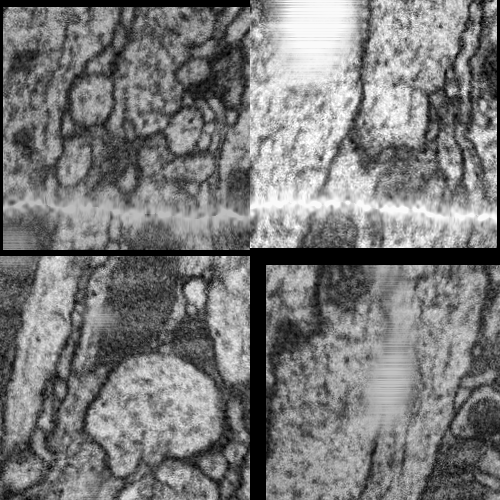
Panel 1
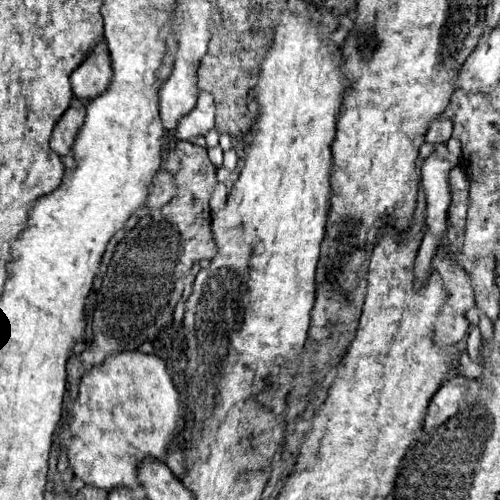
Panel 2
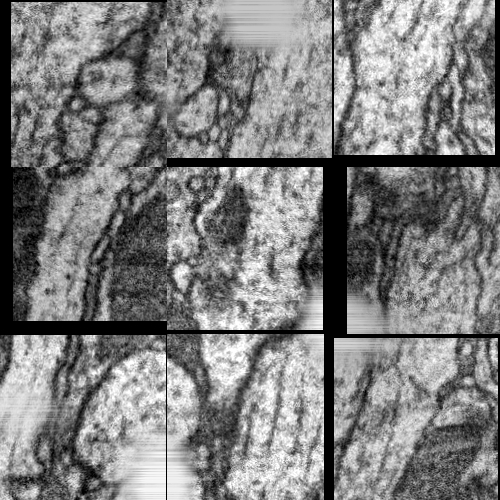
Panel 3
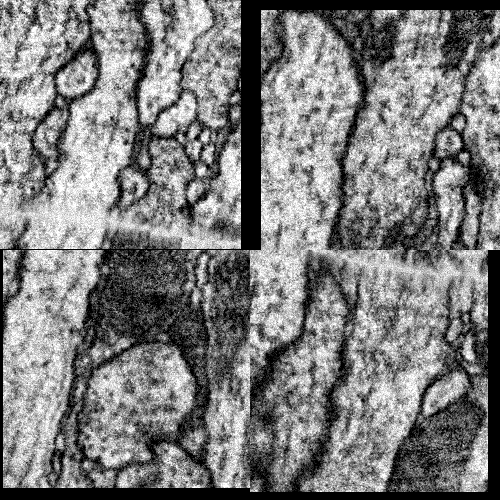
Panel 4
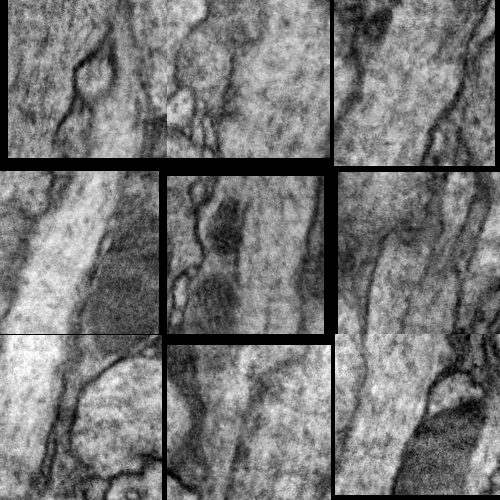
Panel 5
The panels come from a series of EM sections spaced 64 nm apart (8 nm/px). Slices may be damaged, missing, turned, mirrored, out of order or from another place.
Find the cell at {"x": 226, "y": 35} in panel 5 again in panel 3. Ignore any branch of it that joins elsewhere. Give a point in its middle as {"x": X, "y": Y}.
{"x": 236, "y": 66}

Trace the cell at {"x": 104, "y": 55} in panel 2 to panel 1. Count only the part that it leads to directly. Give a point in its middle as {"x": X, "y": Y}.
{"x": 92, "y": 101}

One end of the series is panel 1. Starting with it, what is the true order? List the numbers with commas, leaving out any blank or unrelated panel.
1, 3, 5, 4, 2

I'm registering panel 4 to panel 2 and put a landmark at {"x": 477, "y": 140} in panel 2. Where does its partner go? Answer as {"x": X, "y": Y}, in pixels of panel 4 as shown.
{"x": 487, "y": 155}

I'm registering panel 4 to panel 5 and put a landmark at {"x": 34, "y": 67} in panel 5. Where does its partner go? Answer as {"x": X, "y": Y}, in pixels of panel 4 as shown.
{"x": 12, "y": 70}

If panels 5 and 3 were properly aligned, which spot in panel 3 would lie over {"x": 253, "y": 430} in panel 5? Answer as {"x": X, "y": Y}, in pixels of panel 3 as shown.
{"x": 252, "y": 414}

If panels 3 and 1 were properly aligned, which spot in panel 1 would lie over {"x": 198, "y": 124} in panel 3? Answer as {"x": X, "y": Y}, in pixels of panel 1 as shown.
{"x": 185, "y": 139}

